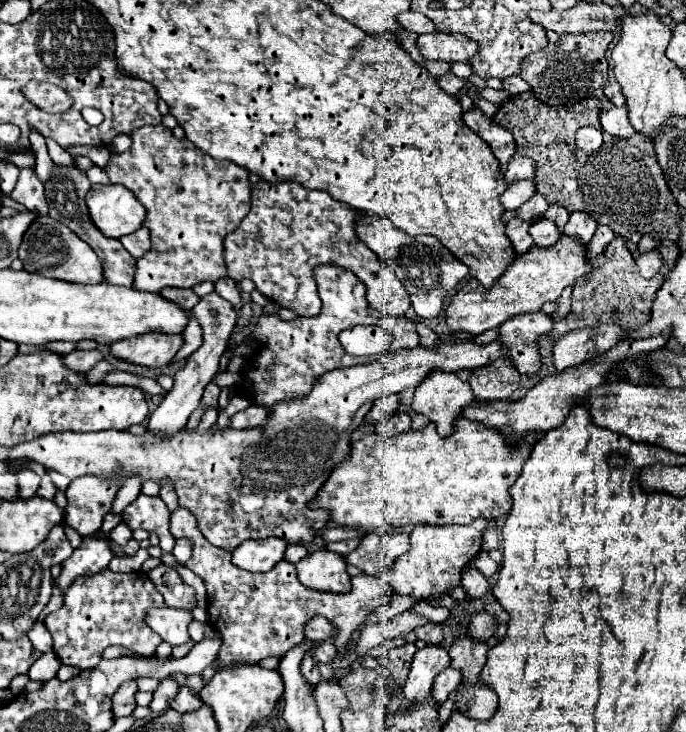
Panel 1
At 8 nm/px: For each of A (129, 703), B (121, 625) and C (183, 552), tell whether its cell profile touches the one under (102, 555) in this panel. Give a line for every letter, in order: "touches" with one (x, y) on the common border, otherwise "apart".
A: apart
B: touches (86, 575)
C: apart

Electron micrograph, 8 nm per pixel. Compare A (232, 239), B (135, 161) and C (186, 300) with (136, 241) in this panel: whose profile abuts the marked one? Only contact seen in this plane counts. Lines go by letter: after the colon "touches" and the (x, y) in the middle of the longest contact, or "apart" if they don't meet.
A: apart
B: touches (149, 242)
C: apart

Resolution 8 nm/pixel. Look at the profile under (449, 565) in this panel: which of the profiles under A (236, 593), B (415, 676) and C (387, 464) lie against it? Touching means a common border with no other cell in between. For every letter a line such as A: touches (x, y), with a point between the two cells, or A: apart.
A: touches (388, 583)
B: apart
C: touches (449, 524)

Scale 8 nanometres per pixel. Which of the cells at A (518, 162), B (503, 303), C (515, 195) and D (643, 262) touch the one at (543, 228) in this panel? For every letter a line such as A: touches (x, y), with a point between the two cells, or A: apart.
A: apart
B: touches (547, 246)
C: apart
D: apart

